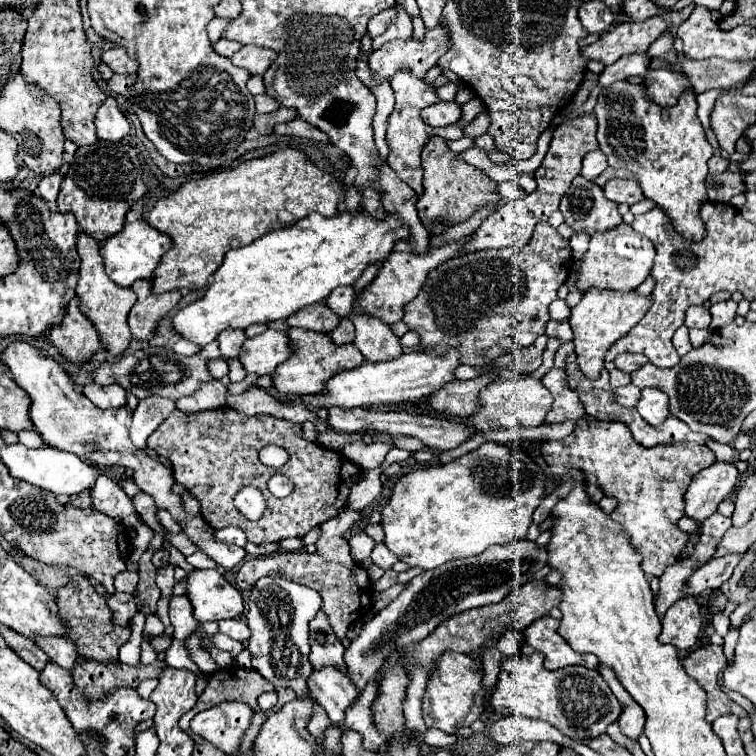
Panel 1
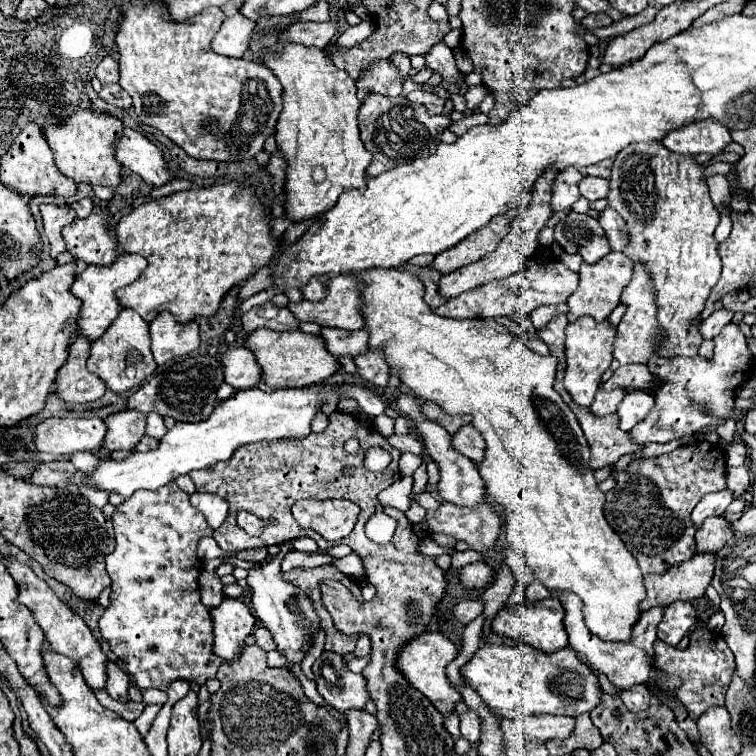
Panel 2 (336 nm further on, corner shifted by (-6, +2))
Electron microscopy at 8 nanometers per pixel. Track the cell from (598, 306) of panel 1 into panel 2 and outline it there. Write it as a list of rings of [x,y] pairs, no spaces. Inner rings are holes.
[[[579,317],[575,323],[567,325],[565,333],[567,333],[565,389],[571,393],[575,403],[589,407],[593,403],[597,387],[601,385],[601,375],[609,369],[609,365],[613,361],[613,343],[617,339],[617,327],[613,327],[609,319],[593,321],[593,317]]]

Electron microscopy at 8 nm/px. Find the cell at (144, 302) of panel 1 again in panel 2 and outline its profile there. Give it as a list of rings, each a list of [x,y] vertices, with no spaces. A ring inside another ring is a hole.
[[[161,311],[151,323],[151,353],[157,365],[187,355],[199,347],[199,327],[195,321],[179,323],[169,311]]]

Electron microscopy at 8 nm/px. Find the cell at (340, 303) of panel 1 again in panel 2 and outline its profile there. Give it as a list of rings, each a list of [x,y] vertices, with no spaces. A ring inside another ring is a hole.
[[[311,277],[311,281],[309,281],[309,285],[305,287],[305,289],[301,289],[303,291],[303,295],[305,295],[305,299],[309,299],[309,301],[321,301],[321,297],[325,297],[325,285],[327,285],[327,281],[329,281],[329,277]]]

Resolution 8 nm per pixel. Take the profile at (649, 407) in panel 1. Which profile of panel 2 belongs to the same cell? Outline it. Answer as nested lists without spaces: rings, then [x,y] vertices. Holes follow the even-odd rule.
[[[645,389],[627,391],[627,395],[623,397],[623,401],[617,407],[617,415],[621,419],[619,427],[625,431],[633,429],[633,425],[637,425],[637,421],[643,421],[649,415],[653,405],[655,405],[655,399],[649,391],[645,391]]]

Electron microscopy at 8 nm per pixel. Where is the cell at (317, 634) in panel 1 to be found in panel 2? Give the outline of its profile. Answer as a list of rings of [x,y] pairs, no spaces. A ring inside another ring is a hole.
[[[323,651],[313,663],[319,695],[339,711],[363,709],[369,701],[365,677],[347,669],[347,661],[337,653]]]

